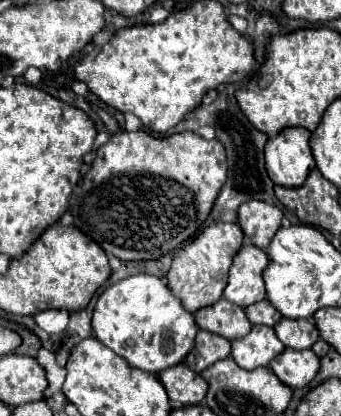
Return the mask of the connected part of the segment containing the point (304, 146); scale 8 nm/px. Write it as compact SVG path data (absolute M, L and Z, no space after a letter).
M287 128L265 146L265 162L269 178L285 188L297 188L315 168L313 150L309 146L309 130Z

